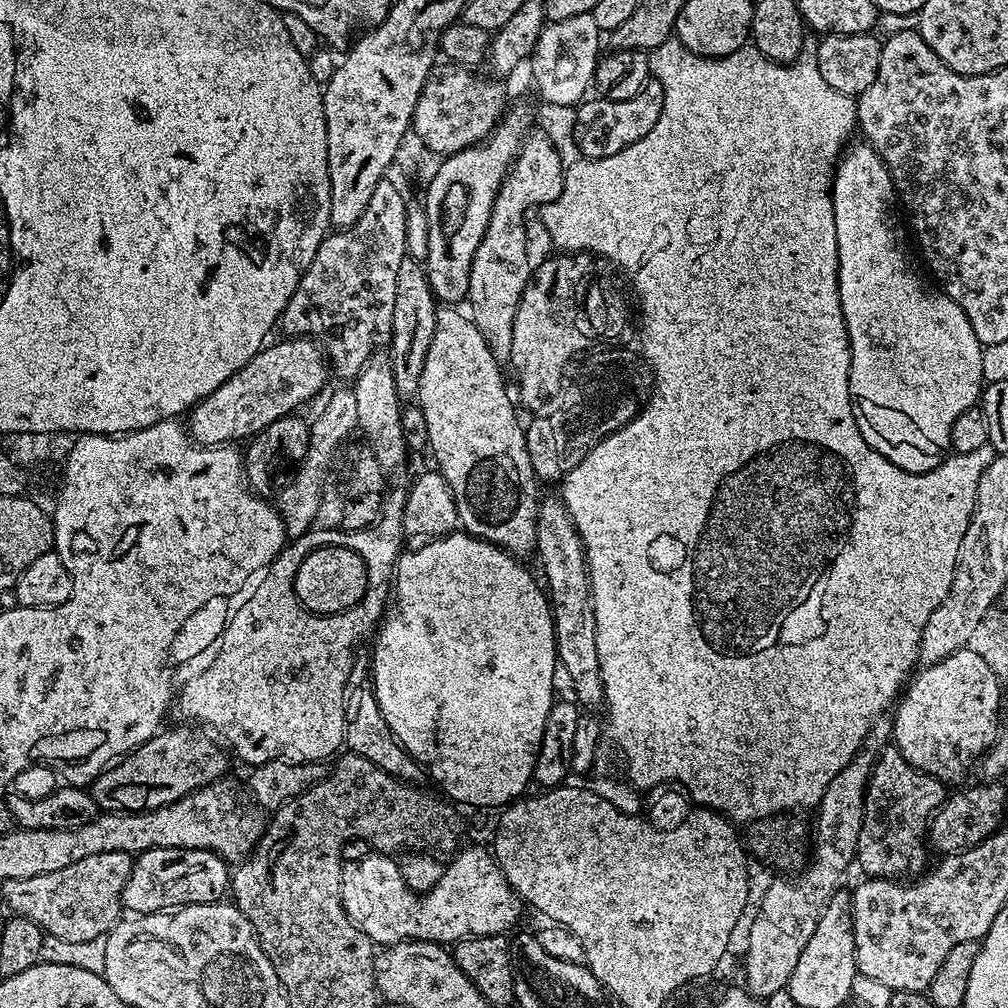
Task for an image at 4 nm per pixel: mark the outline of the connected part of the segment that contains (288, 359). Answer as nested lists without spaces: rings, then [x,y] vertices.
[[[284,338],[281,344],[271,344],[187,413],[186,431],[195,443],[214,448],[236,442],[232,440],[247,441],[276,420],[293,415],[299,404],[323,390],[330,377],[330,364],[315,339]]]

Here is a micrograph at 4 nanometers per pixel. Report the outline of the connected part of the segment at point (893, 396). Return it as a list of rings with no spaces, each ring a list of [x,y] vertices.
[[[867,142],[859,143],[856,145],[853,143],[839,157],[832,178],[832,209],[834,210],[834,230],[838,242],[838,294],[840,295],[840,305],[848,331],[848,345],[852,351],[850,366],[848,367],[848,389],[852,395],[852,413],[858,422],[858,430],[862,434],[862,438],[866,438],[868,445],[874,450],[878,450],[878,454],[882,454],[887,460],[894,462],[894,466],[898,466],[907,472],[928,472],[929,469],[936,468],[940,464],[946,449],[949,447],[950,430],[954,424],[954,418],[965,412],[967,408],[973,407],[982,395],[982,381],[984,380],[982,346],[978,342],[966,314],[962,314],[959,306],[943,290],[939,287],[931,288],[916,273],[916,268],[912,265],[907,250],[899,244],[900,228],[896,225],[897,209],[894,207],[898,200],[898,193],[896,187],[892,184],[888,167]]]

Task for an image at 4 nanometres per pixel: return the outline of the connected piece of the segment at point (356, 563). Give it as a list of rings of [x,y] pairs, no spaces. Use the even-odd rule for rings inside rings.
[[[321,541],[320,544],[312,545],[297,559],[292,589],[301,606],[317,616],[329,616],[352,608],[361,600],[367,588],[368,571],[365,560],[349,547]]]

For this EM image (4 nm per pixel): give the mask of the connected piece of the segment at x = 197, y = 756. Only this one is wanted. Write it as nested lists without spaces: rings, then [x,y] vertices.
[[[196,726],[184,727],[188,728],[165,727],[145,744],[103,769],[90,784],[97,809],[105,813],[149,812],[178,802],[186,794],[221,779],[228,768],[229,753],[207,731]]]

